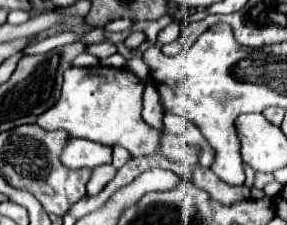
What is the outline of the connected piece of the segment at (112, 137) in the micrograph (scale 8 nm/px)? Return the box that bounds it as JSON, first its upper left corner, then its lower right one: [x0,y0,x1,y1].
[37,67,161,157]

